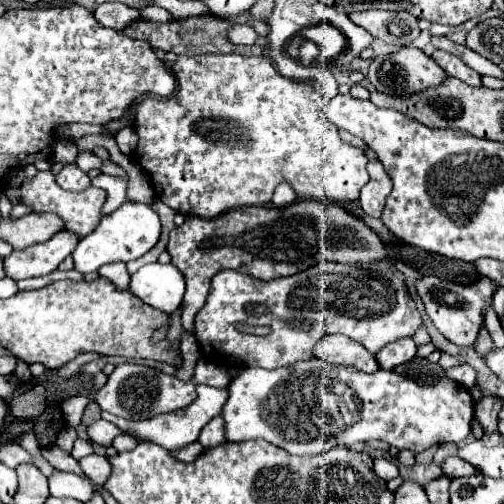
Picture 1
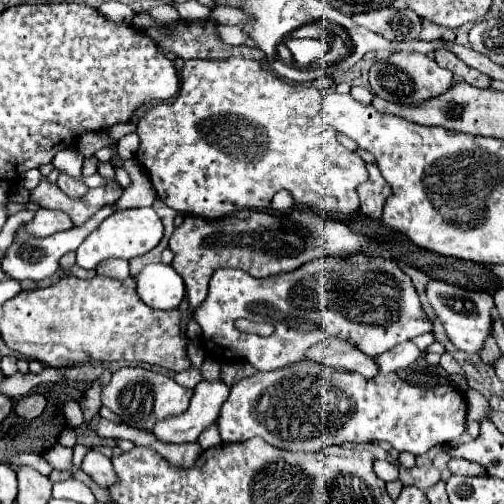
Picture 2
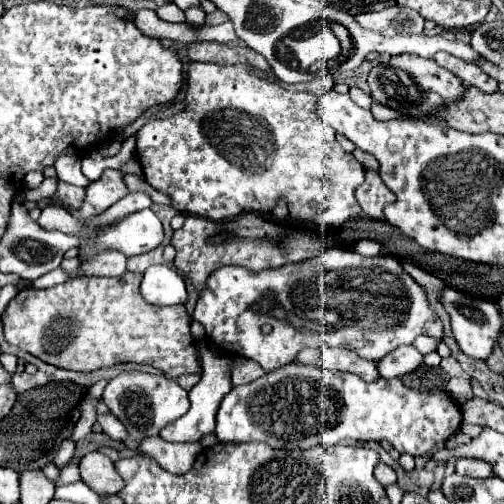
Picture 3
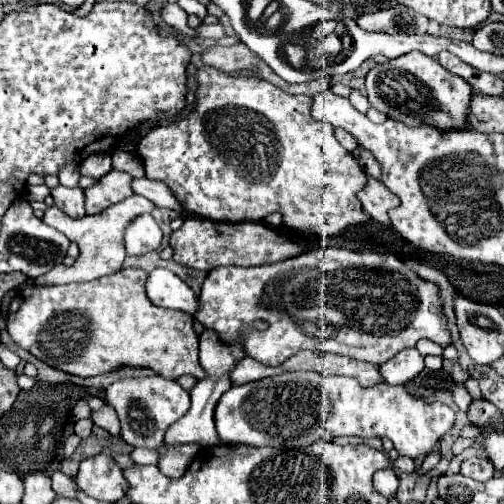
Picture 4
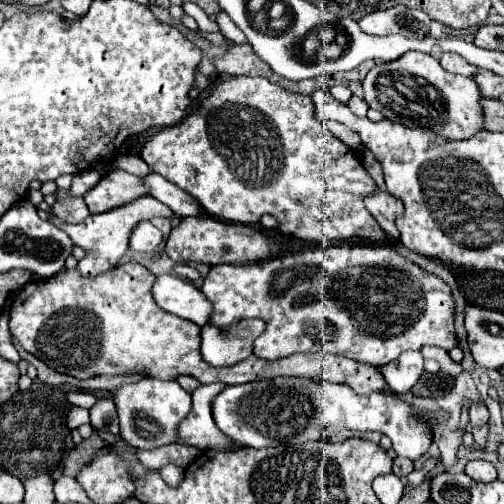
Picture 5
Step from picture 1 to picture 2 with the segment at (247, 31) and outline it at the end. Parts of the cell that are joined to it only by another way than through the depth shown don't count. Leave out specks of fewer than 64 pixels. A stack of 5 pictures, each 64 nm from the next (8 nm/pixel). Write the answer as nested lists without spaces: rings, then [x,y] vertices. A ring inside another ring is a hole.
[[[216,26],[216,32],[226,44],[244,44],[248,40],[248,36],[238,26]]]

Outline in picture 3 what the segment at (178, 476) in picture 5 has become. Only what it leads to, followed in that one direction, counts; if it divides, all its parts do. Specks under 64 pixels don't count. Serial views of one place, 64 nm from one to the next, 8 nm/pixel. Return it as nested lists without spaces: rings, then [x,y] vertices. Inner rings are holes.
[[[152,438],[152,440],[144,440],[140,450],[150,454],[164,470],[172,474],[184,474],[192,468],[202,446],[200,442],[170,444],[170,442],[164,442],[162,438]]]

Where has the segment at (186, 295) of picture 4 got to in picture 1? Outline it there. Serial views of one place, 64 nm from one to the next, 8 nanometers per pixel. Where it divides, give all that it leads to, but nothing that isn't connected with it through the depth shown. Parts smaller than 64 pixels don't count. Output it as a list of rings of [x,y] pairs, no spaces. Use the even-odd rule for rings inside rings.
[[[146,264],[132,274],[130,290],[148,306],[172,314],[184,296],[184,276],[172,264]]]

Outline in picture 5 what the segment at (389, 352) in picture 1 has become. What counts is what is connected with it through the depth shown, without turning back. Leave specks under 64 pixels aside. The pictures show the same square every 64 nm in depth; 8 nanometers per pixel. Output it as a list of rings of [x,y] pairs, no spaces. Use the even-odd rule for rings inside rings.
[[[404,352],[398,356],[398,360],[382,366],[380,372],[386,378],[392,392],[406,394],[418,382],[418,378],[424,374],[422,354],[420,352]]]

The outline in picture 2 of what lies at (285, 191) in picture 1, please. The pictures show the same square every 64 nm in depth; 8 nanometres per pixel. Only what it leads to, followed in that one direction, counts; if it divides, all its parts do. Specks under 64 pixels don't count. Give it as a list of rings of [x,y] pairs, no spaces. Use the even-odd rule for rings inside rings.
[[[280,190],[276,196],[274,196],[274,200],[272,200],[272,208],[276,210],[276,212],[290,212],[292,210],[292,206],[294,206],[294,200],[292,200],[292,196],[288,194],[288,192],[284,192],[284,190]]]

